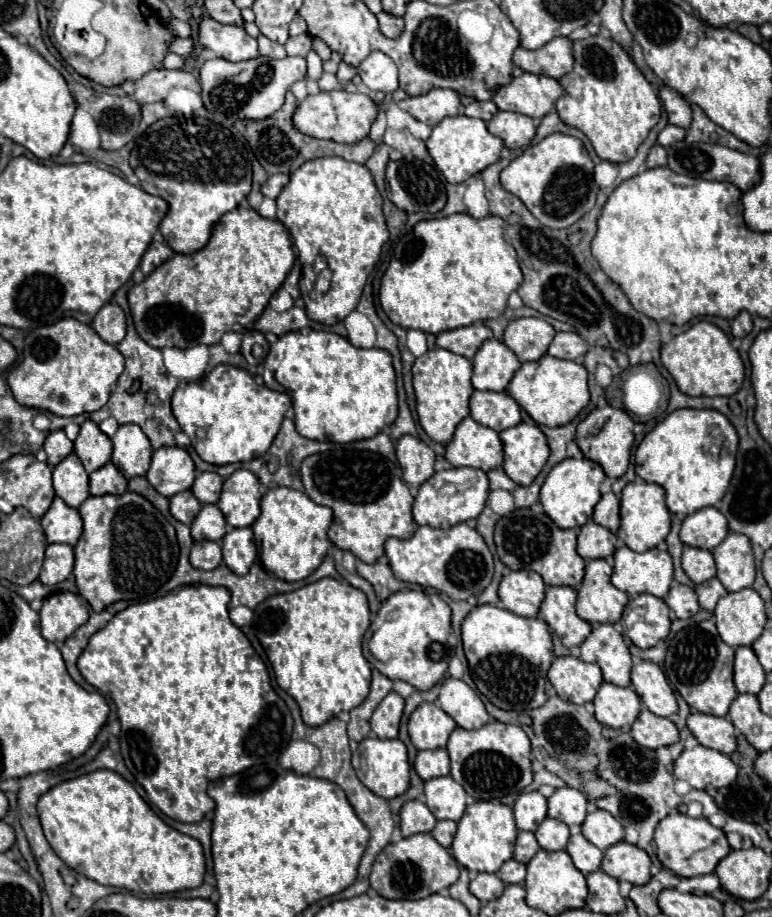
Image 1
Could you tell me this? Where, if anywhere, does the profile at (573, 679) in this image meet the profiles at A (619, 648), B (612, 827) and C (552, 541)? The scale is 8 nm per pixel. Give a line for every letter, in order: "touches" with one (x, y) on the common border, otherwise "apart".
A: touches (595, 664)
B: apart
C: apart

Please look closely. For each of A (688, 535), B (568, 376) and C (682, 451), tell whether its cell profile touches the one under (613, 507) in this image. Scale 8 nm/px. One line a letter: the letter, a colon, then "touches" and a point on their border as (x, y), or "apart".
A: apart
B: apart
C: apart

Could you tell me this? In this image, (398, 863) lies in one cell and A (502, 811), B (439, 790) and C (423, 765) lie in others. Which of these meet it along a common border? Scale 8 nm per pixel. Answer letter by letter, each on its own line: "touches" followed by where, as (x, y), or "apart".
A: touches (453, 857)
B: apart
C: apart

